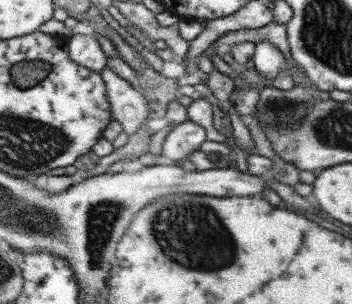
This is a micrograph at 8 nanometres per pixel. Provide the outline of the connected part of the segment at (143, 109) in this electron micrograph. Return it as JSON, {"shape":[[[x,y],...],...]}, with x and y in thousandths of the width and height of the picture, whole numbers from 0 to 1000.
{"shape":[[[301,217],[284,240],[298,266],[315,382],[347,408],[364,447],[412,421],[423,382],[423,332],[403,296],[332,247],[313,220]]]}

